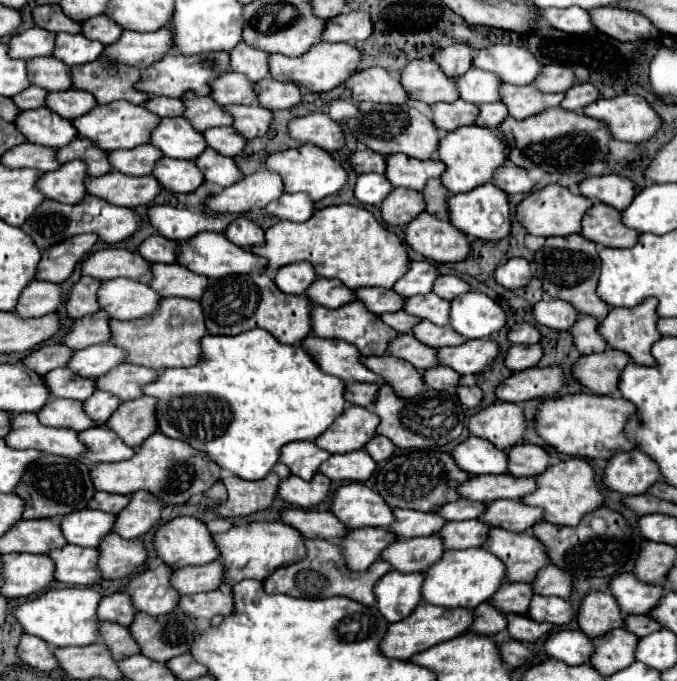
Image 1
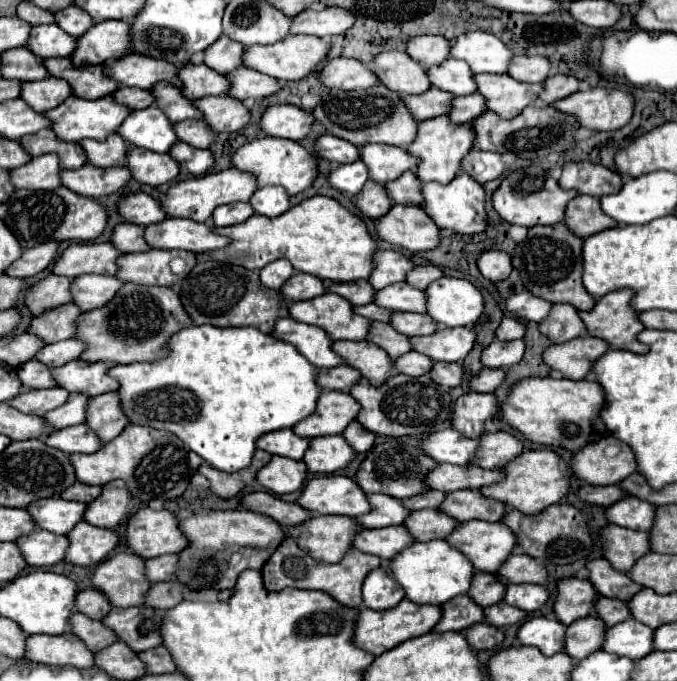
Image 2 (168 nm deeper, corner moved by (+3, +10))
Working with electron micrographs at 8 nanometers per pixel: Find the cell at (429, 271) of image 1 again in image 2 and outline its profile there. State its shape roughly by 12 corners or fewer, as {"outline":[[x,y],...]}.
{"outline":[[377,250],[369,284],[381,290],[403,282],[413,268],[397,250]]}

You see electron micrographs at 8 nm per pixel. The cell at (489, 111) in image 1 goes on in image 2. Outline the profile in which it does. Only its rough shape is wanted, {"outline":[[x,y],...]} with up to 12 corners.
{"outline":[[481,94],[459,96],[447,114],[451,122],[463,124],[485,112]]}

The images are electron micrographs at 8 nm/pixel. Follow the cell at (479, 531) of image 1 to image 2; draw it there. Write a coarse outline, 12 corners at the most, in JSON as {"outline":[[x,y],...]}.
{"outline":[[415,510],[403,526],[417,542],[445,538],[457,520]]}

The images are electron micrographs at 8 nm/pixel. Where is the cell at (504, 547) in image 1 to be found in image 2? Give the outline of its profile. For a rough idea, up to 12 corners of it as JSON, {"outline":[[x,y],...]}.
{"outline":[[469,520],[447,542],[495,572],[515,546],[503,522]]}

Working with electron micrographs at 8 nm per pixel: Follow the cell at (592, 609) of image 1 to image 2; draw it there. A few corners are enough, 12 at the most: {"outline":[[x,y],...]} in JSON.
{"outline":[[589,580],[557,582],[553,612],[569,626],[595,614],[597,592]]}

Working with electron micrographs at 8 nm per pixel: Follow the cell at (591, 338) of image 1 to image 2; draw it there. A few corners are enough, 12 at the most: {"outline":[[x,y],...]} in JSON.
{"outline":[[553,304],[539,332],[561,344],[587,328],[571,304]]}

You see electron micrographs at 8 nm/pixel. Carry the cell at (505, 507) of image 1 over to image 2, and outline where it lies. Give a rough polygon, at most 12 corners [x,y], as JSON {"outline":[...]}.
{"outline":[[479,490],[449,492],[443,508],[459,522],[499,522],[505,506]]}

